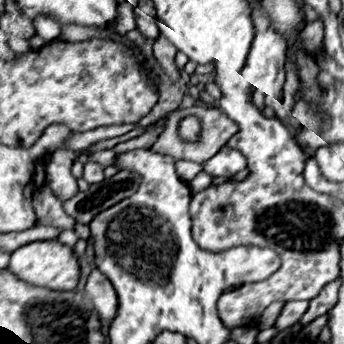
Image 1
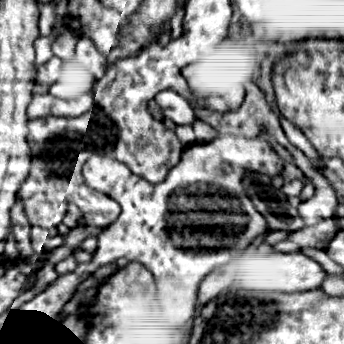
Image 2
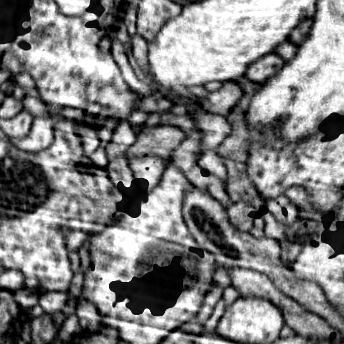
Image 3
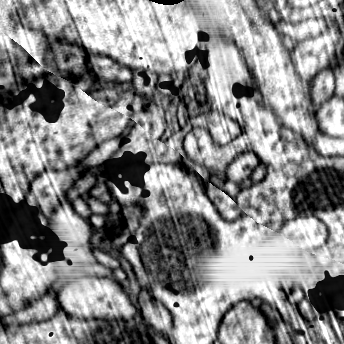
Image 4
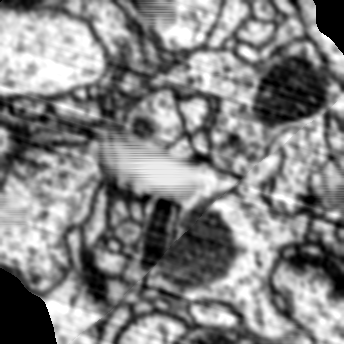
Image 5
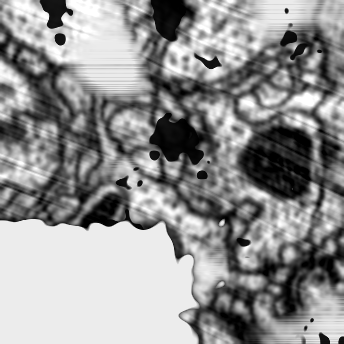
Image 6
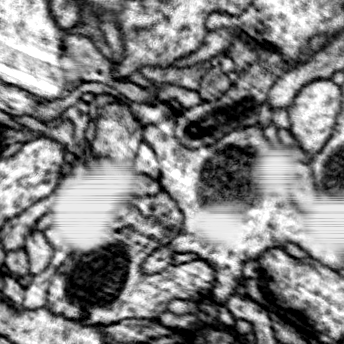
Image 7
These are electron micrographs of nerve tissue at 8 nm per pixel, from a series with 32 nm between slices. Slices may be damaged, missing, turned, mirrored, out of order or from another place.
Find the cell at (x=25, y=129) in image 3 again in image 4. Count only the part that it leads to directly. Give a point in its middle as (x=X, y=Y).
(x=332, y=118)

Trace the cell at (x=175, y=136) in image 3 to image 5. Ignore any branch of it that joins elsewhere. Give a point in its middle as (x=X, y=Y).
(x=158, y=108)

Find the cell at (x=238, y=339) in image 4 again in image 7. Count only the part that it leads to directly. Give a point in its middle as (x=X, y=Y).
(x=314, y=295)

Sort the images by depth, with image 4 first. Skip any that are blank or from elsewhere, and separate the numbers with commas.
4, 2, 1, 5, 7, 6, 3

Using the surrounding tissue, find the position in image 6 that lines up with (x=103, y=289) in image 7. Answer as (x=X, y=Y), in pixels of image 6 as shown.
(x=287, y=175)

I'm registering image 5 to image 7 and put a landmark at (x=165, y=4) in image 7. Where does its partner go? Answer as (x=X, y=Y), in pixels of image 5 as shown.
(x=43, y=191)

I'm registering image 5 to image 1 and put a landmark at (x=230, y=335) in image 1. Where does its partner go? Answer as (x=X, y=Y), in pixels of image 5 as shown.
(x=304, y=216)

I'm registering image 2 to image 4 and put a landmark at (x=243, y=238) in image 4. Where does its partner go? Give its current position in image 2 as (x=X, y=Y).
(x=138, y=201)

